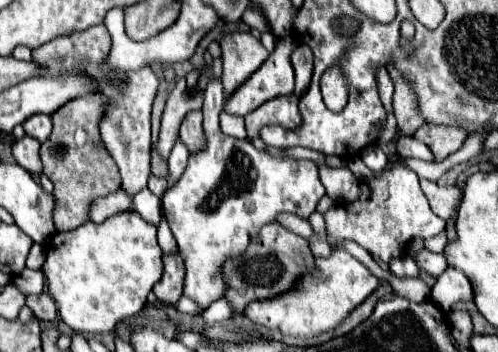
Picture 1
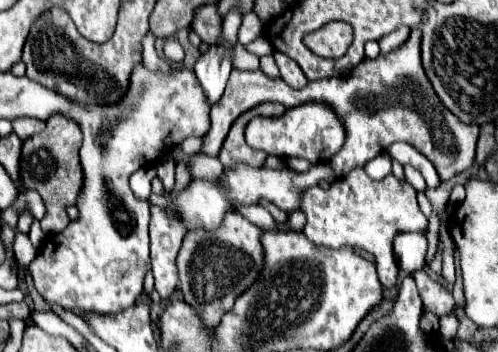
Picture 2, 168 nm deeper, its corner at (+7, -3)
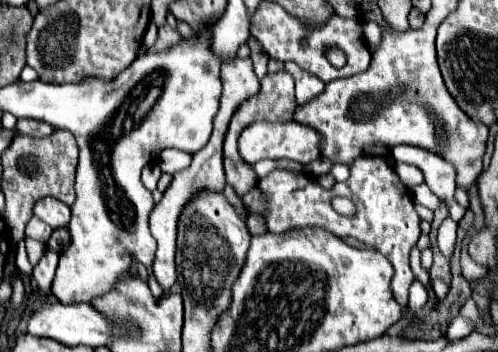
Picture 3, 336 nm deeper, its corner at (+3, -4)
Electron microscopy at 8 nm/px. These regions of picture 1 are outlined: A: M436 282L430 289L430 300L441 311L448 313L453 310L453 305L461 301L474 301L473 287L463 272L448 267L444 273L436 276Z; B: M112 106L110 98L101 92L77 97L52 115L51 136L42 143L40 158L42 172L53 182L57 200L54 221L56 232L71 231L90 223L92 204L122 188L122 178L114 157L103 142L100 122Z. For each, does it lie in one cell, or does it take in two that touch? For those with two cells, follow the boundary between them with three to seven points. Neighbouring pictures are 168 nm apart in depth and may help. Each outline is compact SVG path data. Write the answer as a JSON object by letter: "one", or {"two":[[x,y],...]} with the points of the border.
{"A":"one","B":"one"}

